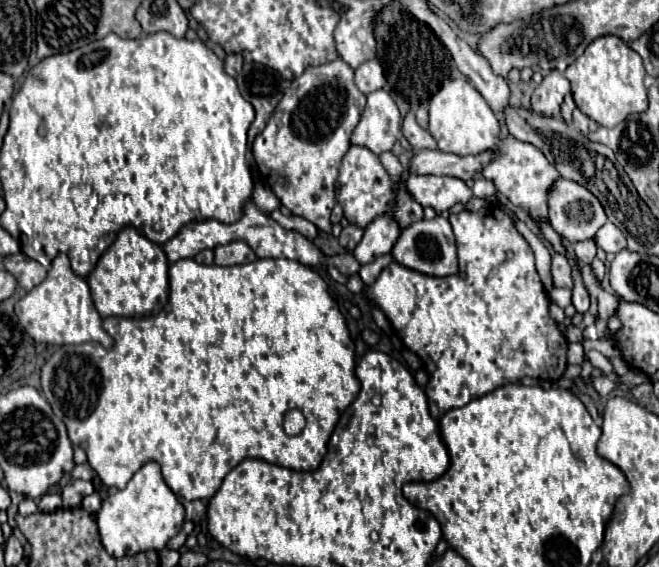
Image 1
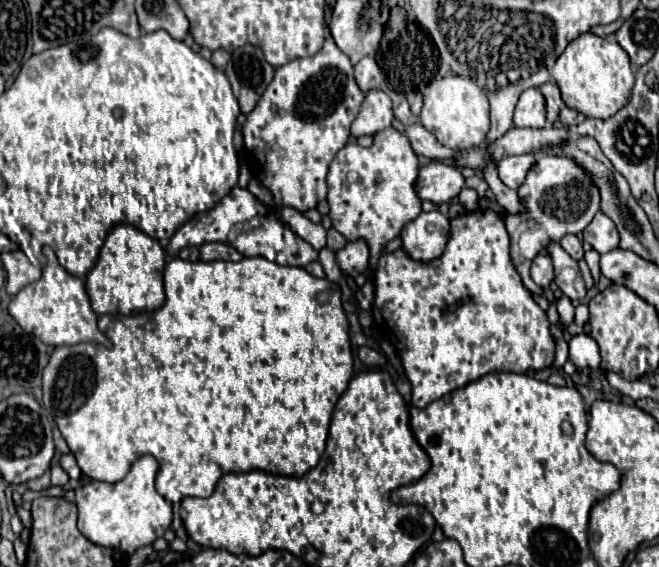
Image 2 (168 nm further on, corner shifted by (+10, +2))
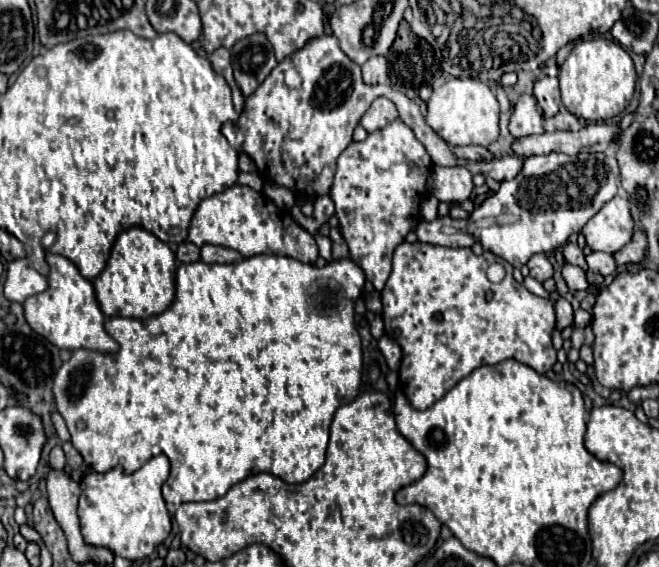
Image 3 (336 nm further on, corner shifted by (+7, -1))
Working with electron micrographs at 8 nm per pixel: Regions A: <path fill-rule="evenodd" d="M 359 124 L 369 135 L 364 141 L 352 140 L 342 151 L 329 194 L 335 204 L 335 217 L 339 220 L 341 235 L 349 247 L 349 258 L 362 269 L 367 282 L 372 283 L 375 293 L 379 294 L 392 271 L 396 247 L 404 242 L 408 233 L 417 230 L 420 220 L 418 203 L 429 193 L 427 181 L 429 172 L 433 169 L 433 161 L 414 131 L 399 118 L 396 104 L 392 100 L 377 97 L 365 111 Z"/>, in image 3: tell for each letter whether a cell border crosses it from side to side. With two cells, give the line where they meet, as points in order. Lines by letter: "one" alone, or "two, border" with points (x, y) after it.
A: two, border (398, 118), (395, 118), (378, 130), (373, 130), (369, 134)

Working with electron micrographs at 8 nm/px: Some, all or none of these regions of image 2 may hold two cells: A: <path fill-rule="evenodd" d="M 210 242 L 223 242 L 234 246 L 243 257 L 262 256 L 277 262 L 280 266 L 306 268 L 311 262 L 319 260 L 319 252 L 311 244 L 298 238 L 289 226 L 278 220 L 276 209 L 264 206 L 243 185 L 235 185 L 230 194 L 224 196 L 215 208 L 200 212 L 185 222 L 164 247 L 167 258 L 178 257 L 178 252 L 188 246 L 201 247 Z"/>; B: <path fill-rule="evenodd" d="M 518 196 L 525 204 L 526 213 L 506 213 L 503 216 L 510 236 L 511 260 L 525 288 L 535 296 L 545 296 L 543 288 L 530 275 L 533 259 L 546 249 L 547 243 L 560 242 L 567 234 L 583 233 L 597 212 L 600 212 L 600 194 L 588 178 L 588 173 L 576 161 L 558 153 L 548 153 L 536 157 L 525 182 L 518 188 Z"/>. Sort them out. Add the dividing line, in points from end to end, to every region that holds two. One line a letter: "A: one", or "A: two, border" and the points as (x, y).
A: one
B: one

